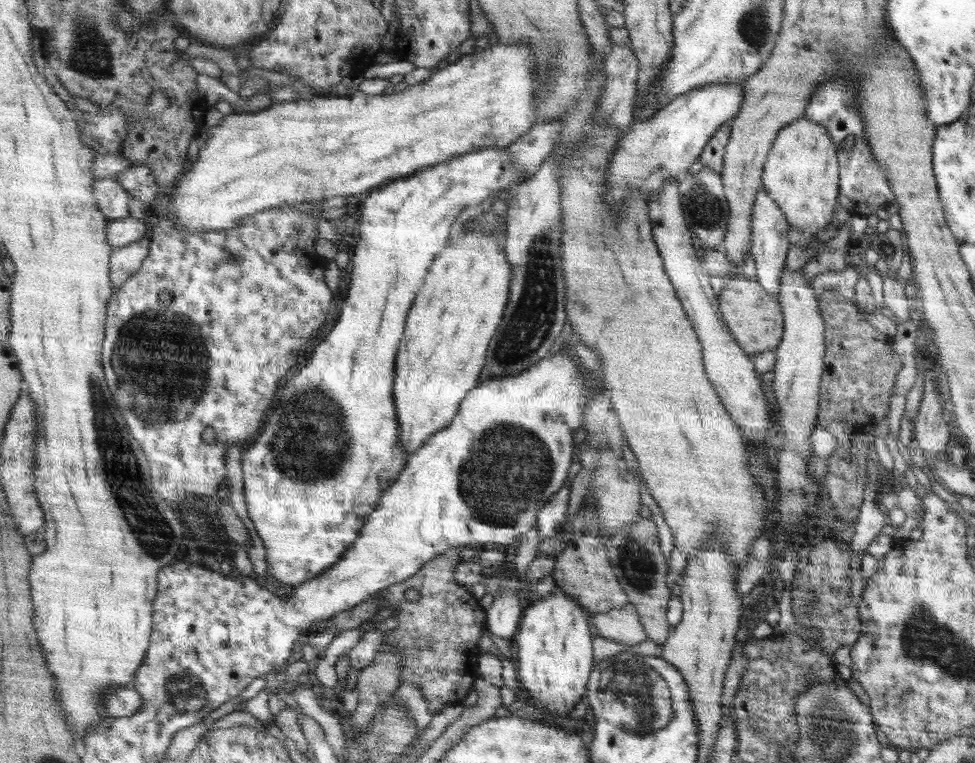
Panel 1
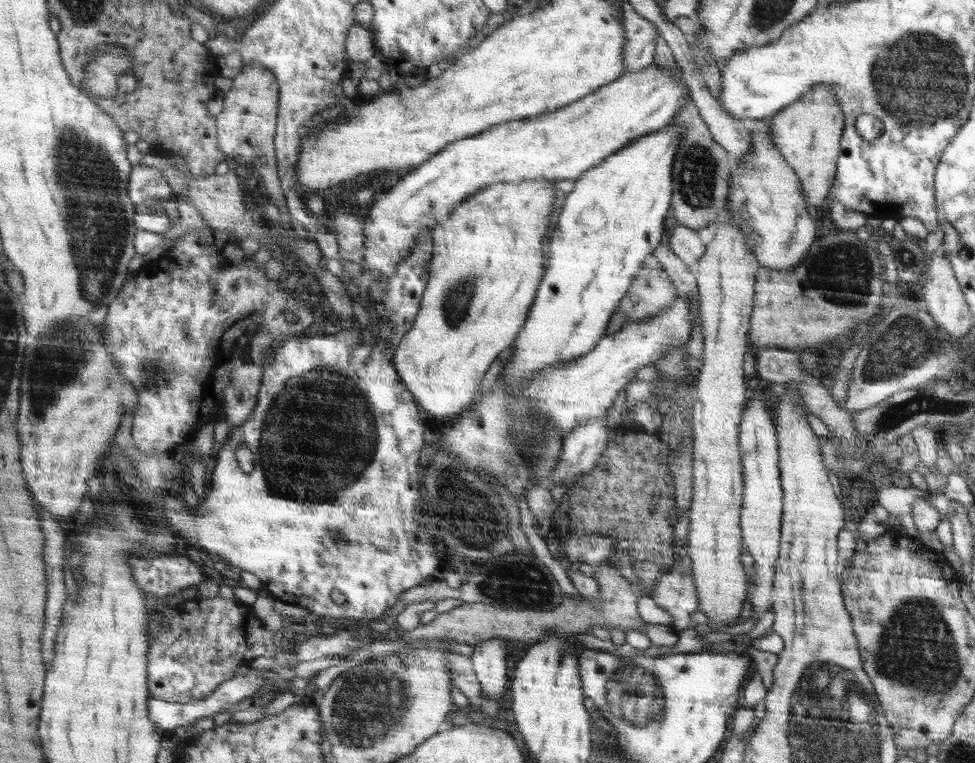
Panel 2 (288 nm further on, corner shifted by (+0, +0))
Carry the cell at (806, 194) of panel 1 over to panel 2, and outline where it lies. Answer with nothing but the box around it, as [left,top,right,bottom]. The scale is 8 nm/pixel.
[769,86,843,206]

